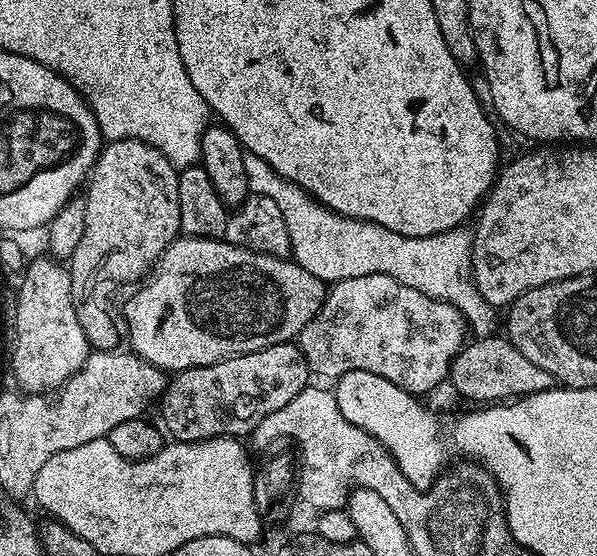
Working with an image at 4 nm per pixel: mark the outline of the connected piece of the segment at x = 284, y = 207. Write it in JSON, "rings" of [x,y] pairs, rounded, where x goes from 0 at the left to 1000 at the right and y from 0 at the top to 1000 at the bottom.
{"rings":[[[415,275],[410,277],[409,288],[412,290],[417,345],[439,354],[452,354],[462,363],[472,390],[479,390],[479,412],[486,412],[487,464],[499,477],[506,477],[513,491],[526,491],[526,498],[533,498],[544,513],[554,513],[586,498],[652,495],[673,505],[673,513],[687,520],[700,520],[700,527],[714,527],[714,534],[727,534],[734,541],[765,552],[792,604],[822,604],[832,594],[829,592],[832,554],[822,552],[814,534],[801,527],[791,504],[792,417],[782,406],[762,408],[757,415],[720,426],[680,426],[673,419],[660,419],[631,401],[620,401],[613,394],[588,394],[539,371],[528,354],[506,342],[501,333],[474,322],[459,304],[452,304],[452,297],[439,290],[439,282]]]}

